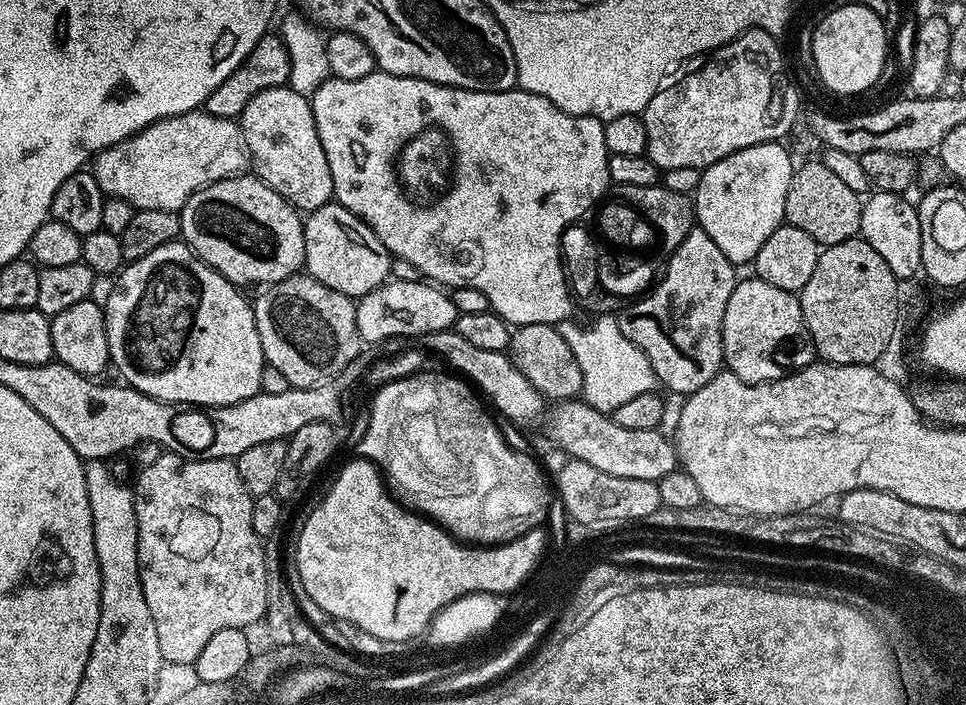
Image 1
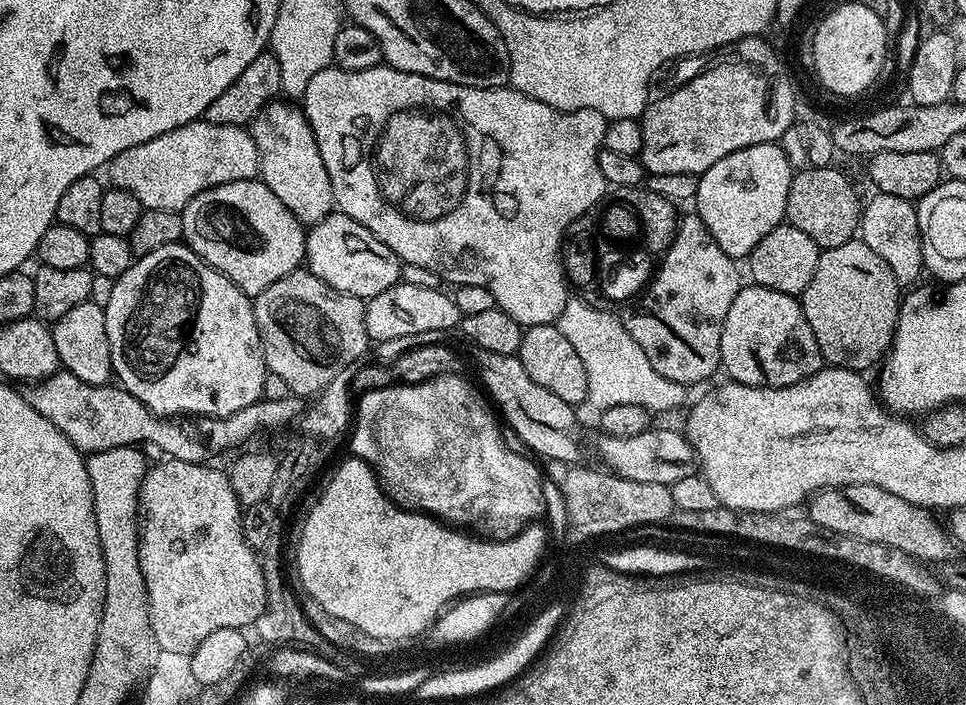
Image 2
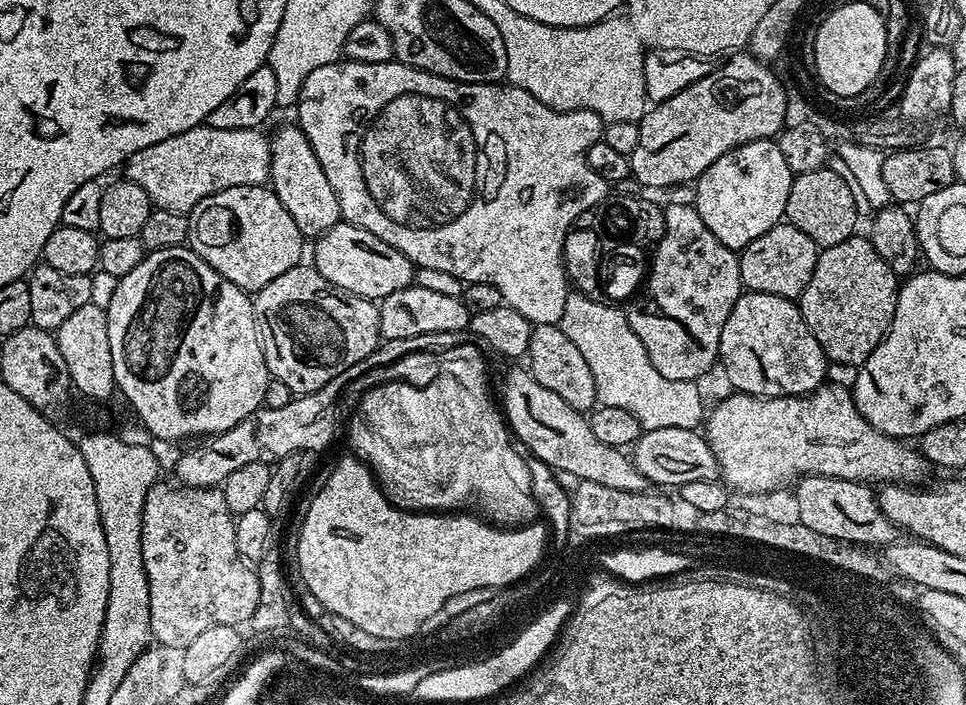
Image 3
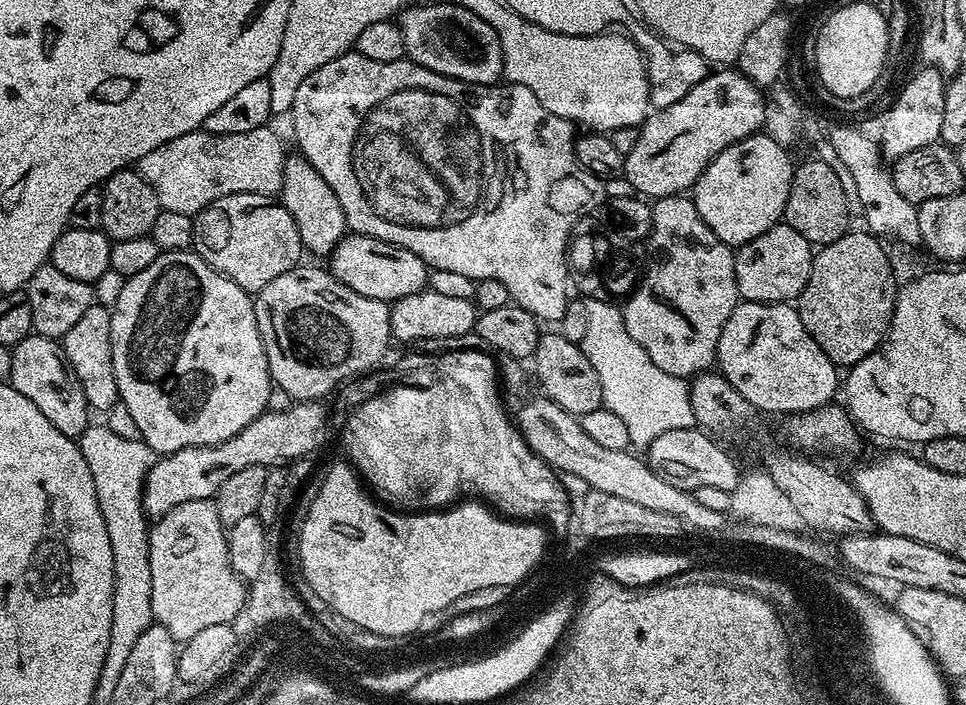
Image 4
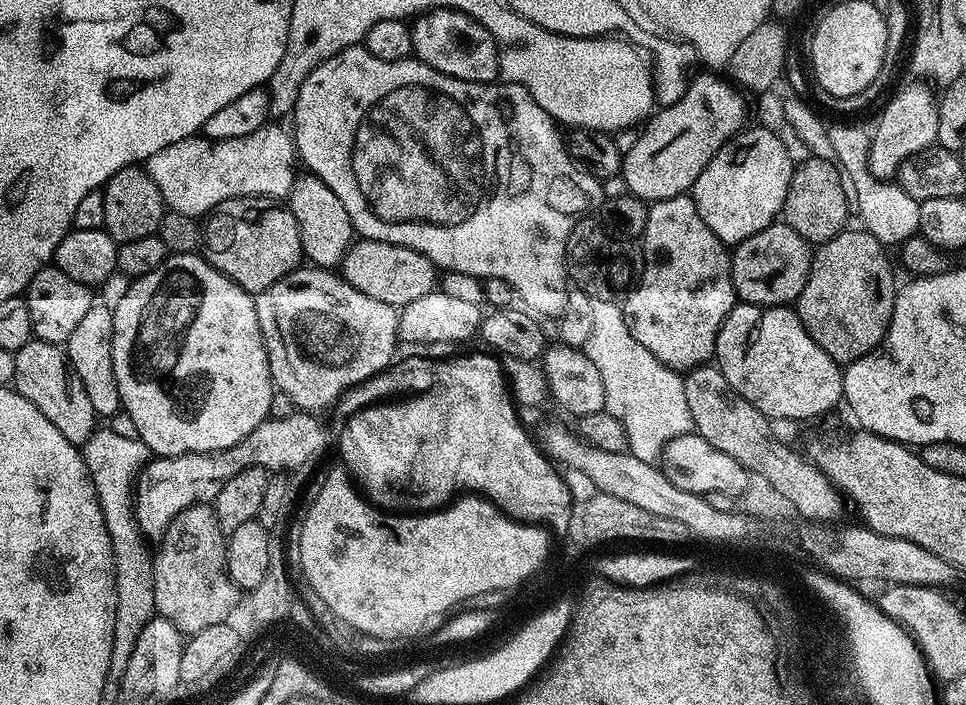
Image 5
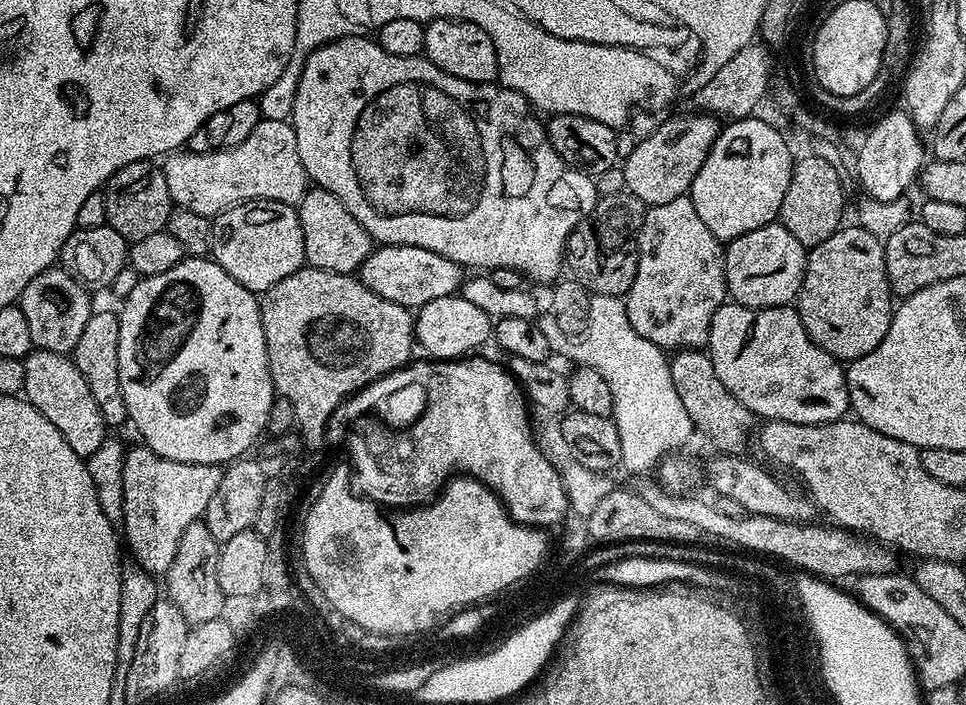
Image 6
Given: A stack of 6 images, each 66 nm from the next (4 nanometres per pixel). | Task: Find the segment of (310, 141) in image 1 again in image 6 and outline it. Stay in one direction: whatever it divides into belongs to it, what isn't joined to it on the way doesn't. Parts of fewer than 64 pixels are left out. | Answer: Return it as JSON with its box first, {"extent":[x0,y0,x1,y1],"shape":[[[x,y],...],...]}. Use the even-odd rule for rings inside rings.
{"extent":[298,187,374,274],"shape":[[[309,187],[299,202],[298,211],[304,239],[304,259],[311,267],[352,274],[371,254],[374,247],[372,235],[326,189]]]}

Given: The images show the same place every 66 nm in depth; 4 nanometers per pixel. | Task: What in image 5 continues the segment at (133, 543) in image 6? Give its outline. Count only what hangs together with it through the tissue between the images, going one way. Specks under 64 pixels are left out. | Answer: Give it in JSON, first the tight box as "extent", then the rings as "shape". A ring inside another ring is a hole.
{"extent":[135,411,328,537],"shape":[[[295,411],[290,418],[263,420],[242,442],[221,452],[191,452],[185,456],[162,456],[149,459],[140,468],[135,481],[136,522],[141,537],[163,537],[170,522],[182,510],[195,504],[215,501],[218,490],[247,468],[266,468],[269,473],[292,474],[295,468],[308,464],[328,444],[328,436],[315,415]]]}

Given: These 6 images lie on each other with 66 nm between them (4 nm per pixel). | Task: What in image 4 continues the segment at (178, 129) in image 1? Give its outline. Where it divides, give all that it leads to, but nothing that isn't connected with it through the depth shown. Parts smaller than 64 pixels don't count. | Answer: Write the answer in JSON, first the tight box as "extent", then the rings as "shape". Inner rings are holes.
{"extent":[138,126,285,217],"shape":[[[272,126],[249,130],[247,134],[221,136],[197,130],[158,146],[158,150],[150,150],[150,154],[146,154],[138,162],[138,171],[142,178],[146,178],[146,182],[150,182],[154,194],[158,194],[158,202],[163,211],[195,217],[206,206],[218,202],[218,198],[226,198],[230,194],[272,196],[279,193],[280,187],[284,185],[285,159],[284,144]]]}

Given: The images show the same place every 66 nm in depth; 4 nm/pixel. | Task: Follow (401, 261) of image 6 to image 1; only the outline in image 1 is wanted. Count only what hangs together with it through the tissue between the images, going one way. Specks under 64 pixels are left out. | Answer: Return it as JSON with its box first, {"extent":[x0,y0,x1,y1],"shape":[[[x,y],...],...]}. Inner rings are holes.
{"extent":[304,202,392,298],"shape":[[[335,202],[322,206],[318,210],[307,213],[304,221],[304,268],[307,275],[314,277],[322,286],[330,286],[330,290],[338,290],[338,294],[346,294],[359,298],[380,288],[392,275],[392,253],[382,246],[378,234],[370,230],[366,221],[346,210]]]}

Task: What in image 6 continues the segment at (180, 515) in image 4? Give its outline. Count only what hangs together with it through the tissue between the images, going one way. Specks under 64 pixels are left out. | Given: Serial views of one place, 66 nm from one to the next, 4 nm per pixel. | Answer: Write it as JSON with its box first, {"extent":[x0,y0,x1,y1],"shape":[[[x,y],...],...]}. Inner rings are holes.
{"extent":[166,522,225,625],"shape":[[[203,522],[186,526],[186,530],[182,530],[182,538],[178,538],[174,562],[170,562],[166,573],[166,596],[174,606],[178,606],[178,610],[182,610],[182,618],[186,618],[189,625],[221,619],[225,594],[222,586],[218,586],[219,553],[220,544]]]}

